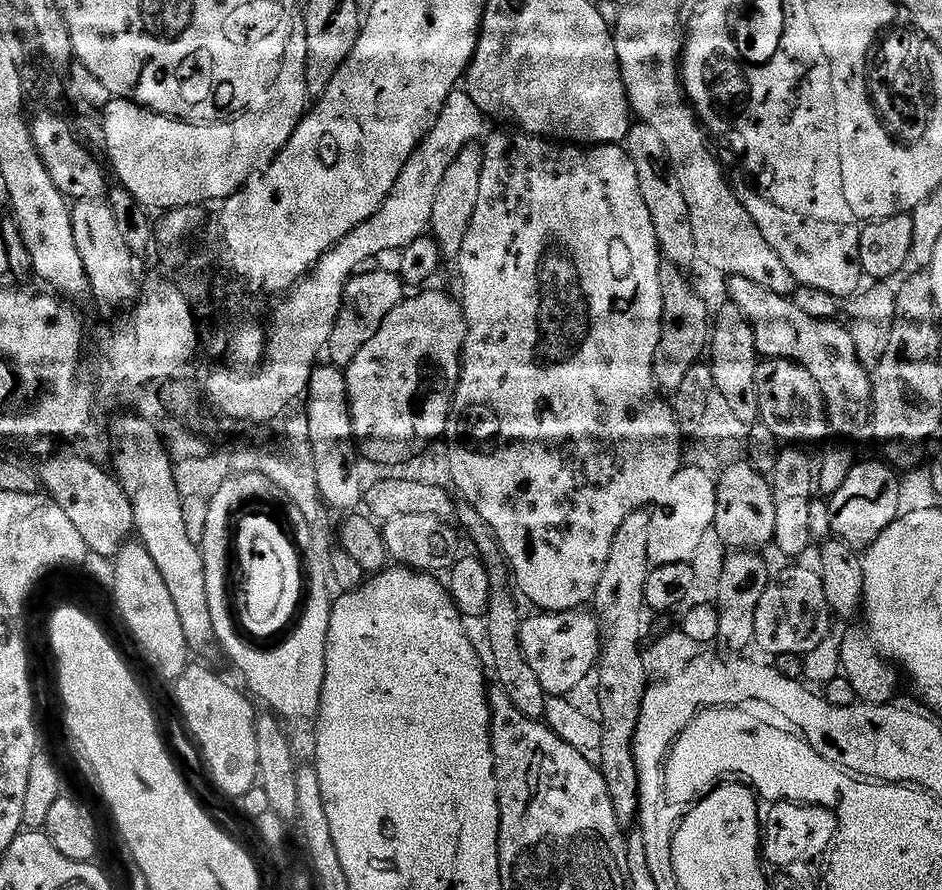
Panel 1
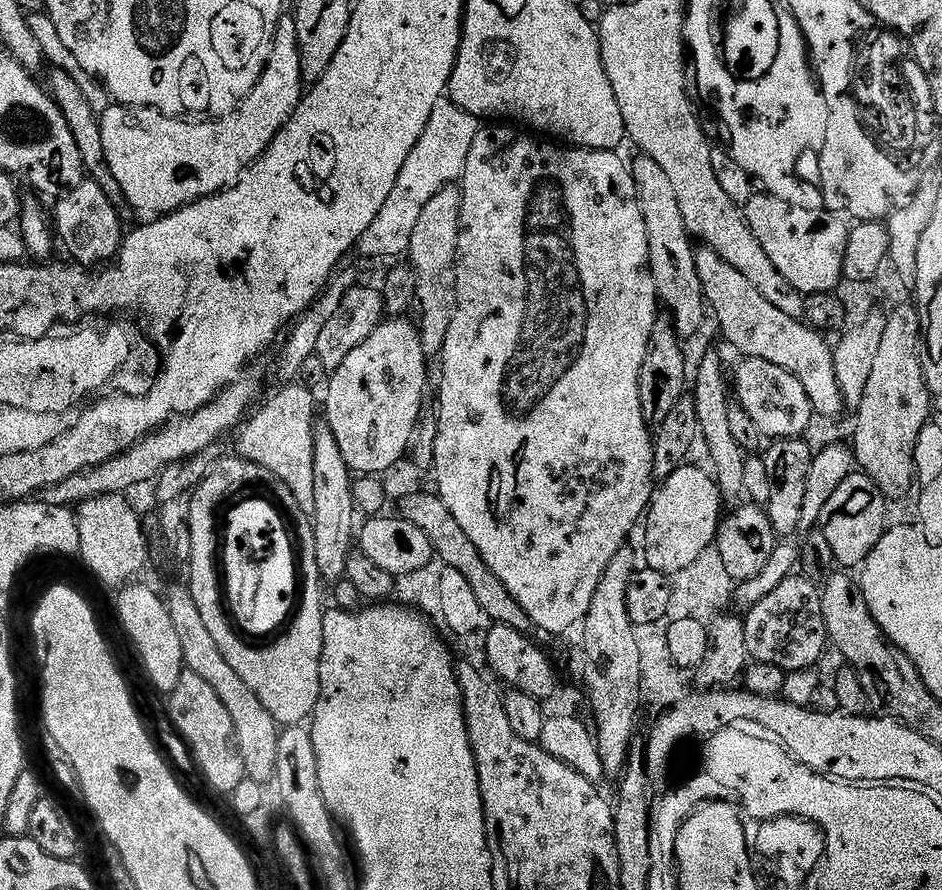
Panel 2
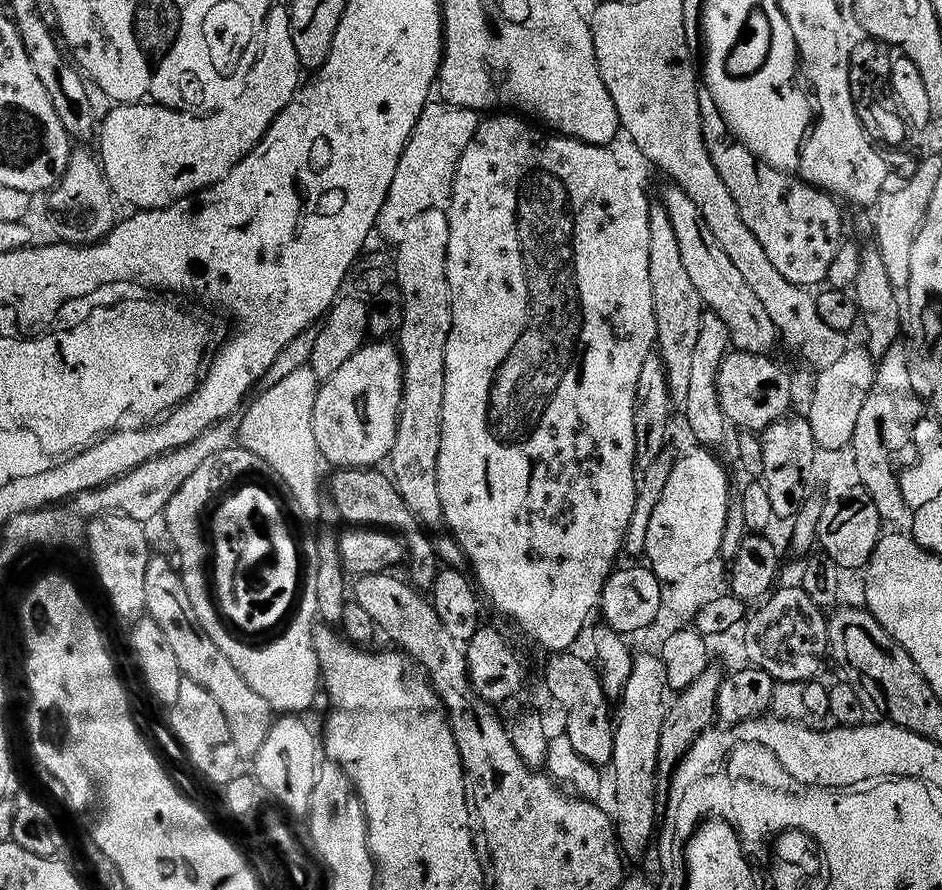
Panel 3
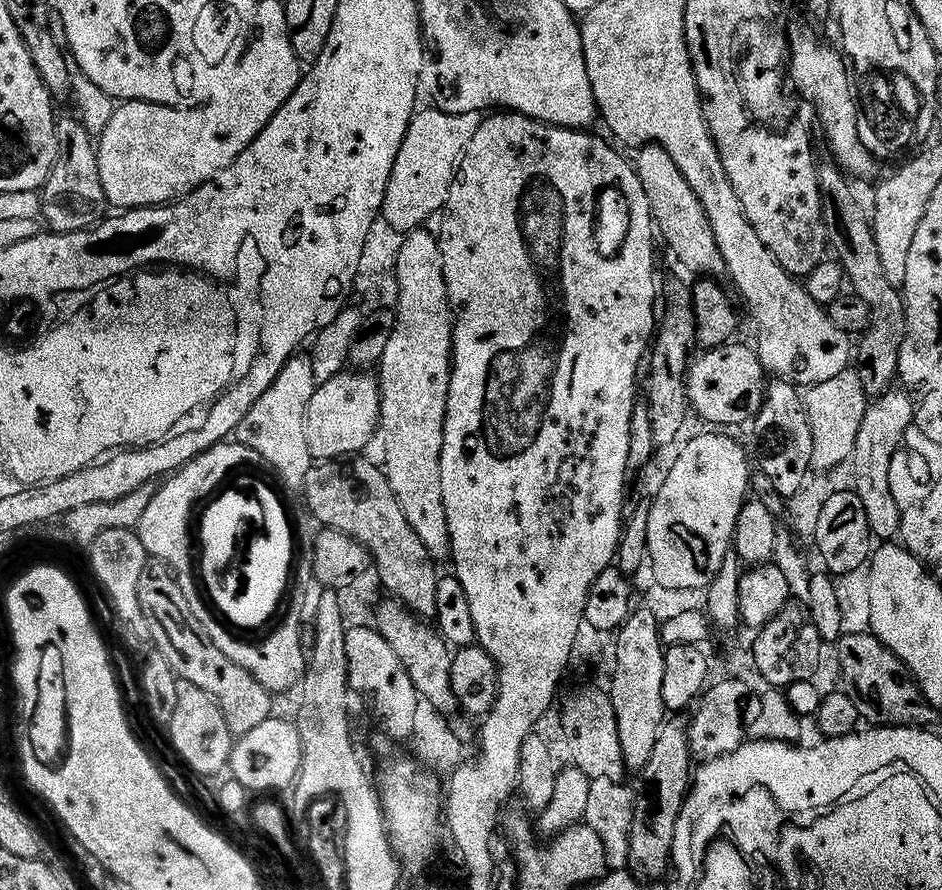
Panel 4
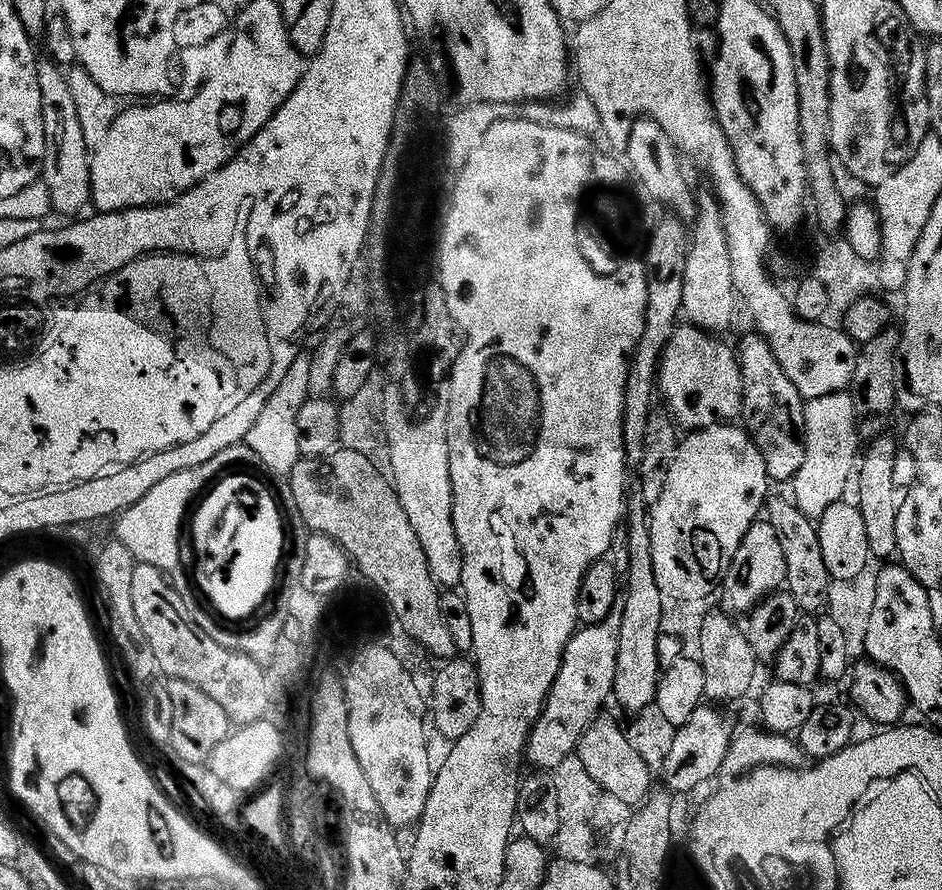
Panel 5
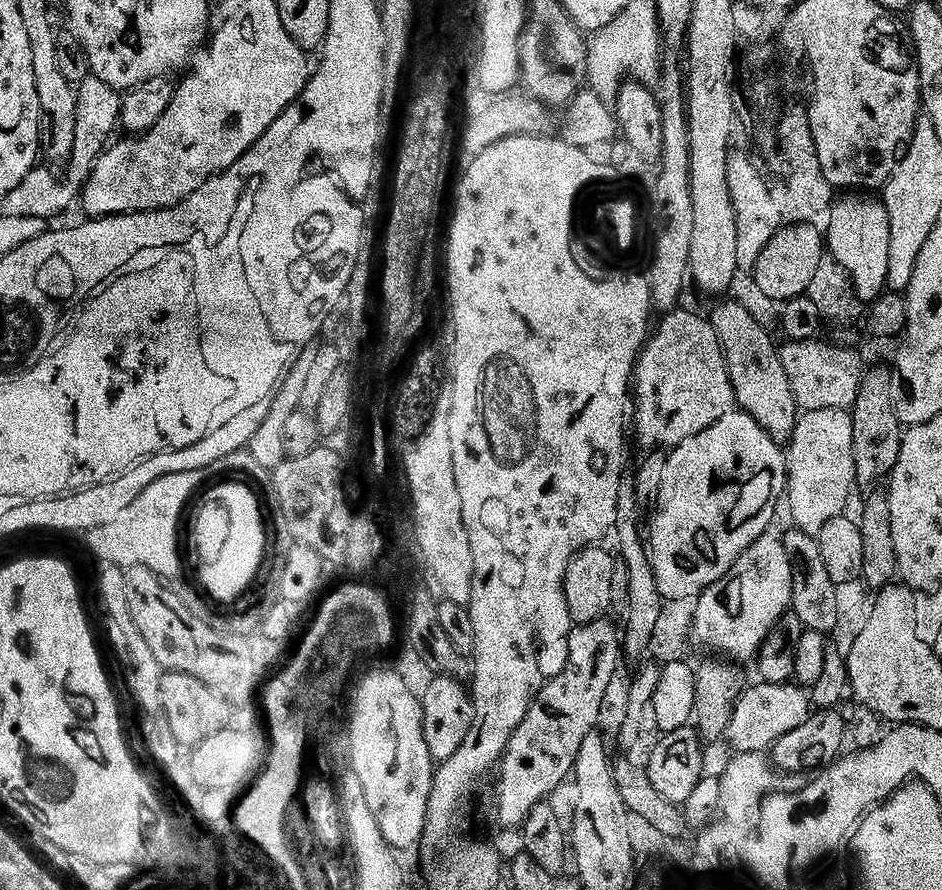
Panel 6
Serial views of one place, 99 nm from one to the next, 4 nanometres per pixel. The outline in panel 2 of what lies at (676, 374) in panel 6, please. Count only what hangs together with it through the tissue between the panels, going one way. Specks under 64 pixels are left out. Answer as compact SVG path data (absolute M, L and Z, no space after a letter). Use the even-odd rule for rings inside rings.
M749 356L739 361L736 368L736 384L734 380L734 396L742 407L754 418L754 426L758 426L761 437L776 440L795 440L805 435L804 431L814 421L812 403L798 378L782 366L774 366L774 362L766 362L762 358Z

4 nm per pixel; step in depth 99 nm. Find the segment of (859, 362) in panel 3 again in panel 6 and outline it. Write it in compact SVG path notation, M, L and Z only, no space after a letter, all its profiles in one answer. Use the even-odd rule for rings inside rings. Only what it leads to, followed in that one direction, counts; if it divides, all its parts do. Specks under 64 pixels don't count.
M847 411L805 412L797 419L786 452L786 492L788 491L788 508L795 522L793 525L799 531L808 535L819 535L826 522L843 515L850 492L856 484L853 443L852 418Z

